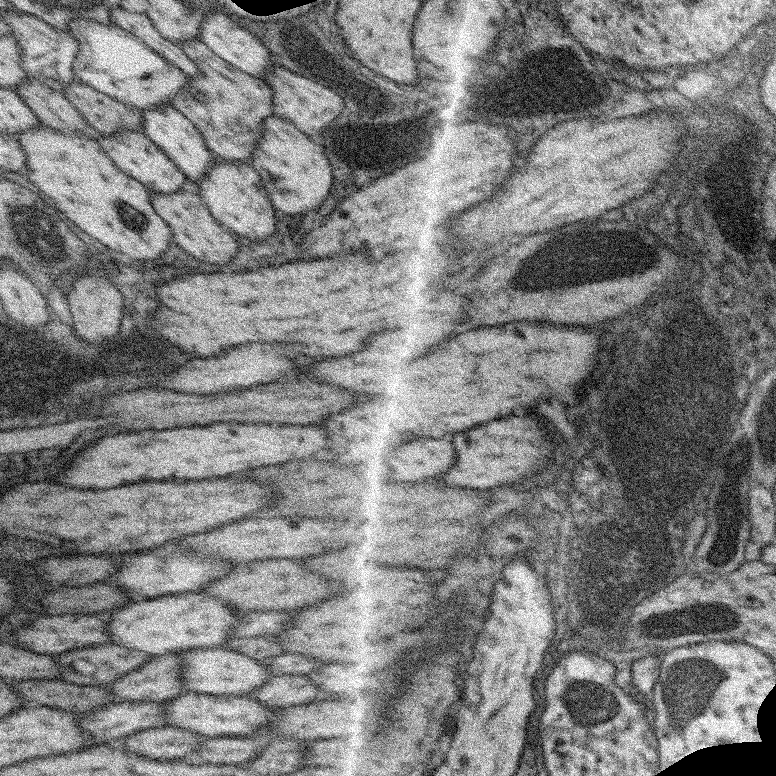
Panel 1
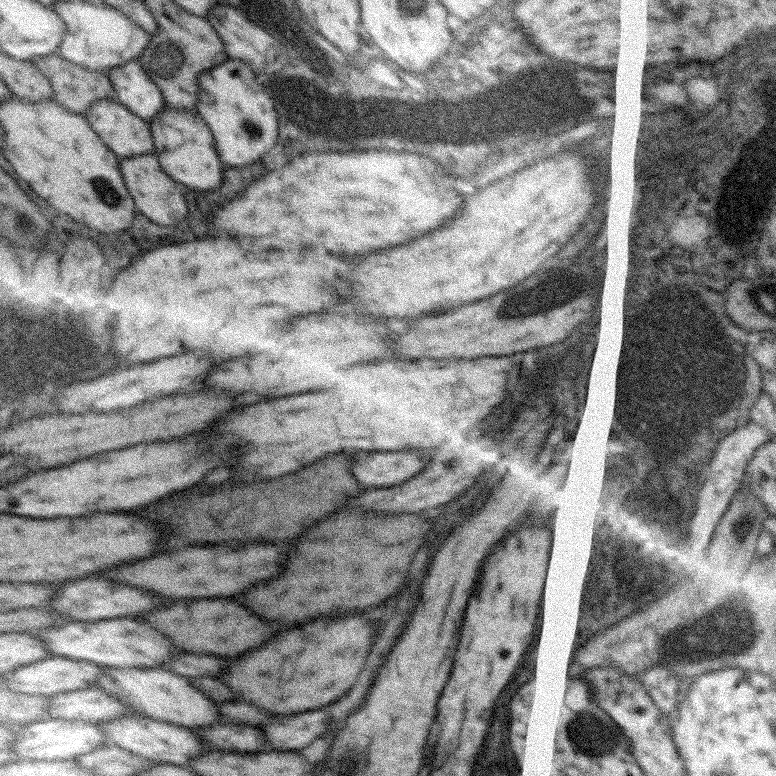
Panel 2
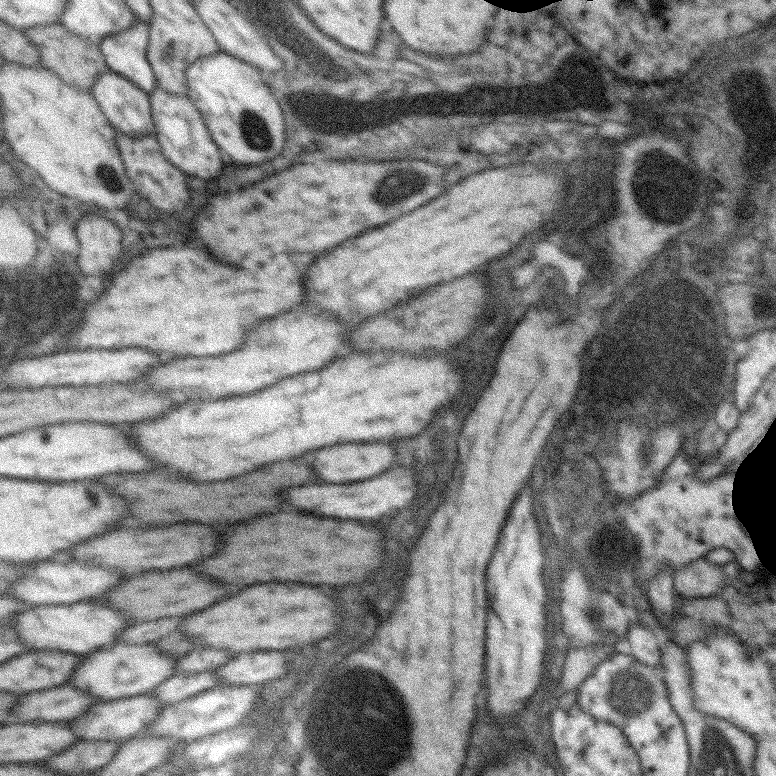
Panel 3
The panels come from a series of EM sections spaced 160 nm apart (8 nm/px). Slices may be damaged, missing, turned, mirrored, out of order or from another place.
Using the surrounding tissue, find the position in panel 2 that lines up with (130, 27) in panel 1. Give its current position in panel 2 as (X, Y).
(116, 5)

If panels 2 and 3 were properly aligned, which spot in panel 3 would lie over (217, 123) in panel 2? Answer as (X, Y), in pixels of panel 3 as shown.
(225, 128)

